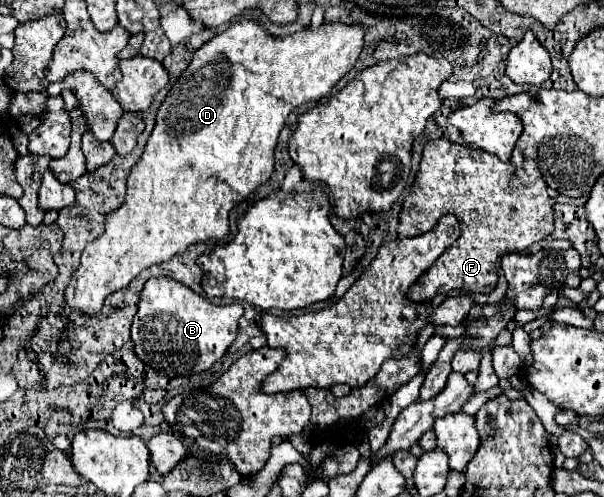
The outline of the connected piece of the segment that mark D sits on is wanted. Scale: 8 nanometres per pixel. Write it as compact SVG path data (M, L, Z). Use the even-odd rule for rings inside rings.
M240 19L238 23L232 23L226 31L222 31L220 35L216 35L214 39L210 39L204 47L200 47L188 69L178 77L178 81L174 83L174 87L170 89L170 93L166 95L164 103L160 105L158 109L158 115L156 115L156 127L144 147L144 153L140 157L140 161L132 167L130 175L128 175L128 191L126 191L126 199L122 203L120 209L108 213L106 217L106 229L100 237L96 237L94 241L90 241L82 253L82 261L80 261L80 267L74 271L66 291L64 291L64 299L66 299L66 305L72 307L72 309L78 309L80 313L84 315L94 315L94 313L100 313L102 311L102 305L104 305L104 299L108 295L112 295L114 291L126 287L140 271L144 269L150 269L154 263L160 265L164 261L170 261L174 255L178 253L184 253L190 245L194 243L202 243L202 241L208 241L208 239L226 239L230 235L230 211L246 201L246 197L250 193L254 193L264 181L270 179L270 175L274 173L274 147L276 147L276 141L278 141L278 135L288 119L288 115L300 107L300 105L306 105L306 103L312 103L312 101L320 101L322 97L328 97L332 93L332 87L354 67L360 51L362 51L362 37L364 37L364 29L360 25L320 25L318 29L304 29L304 31L298 31L294 35L288 35L288 37L272 37L264 31L264 27L260 27L258 23L254 21L248 21L248 19Z

